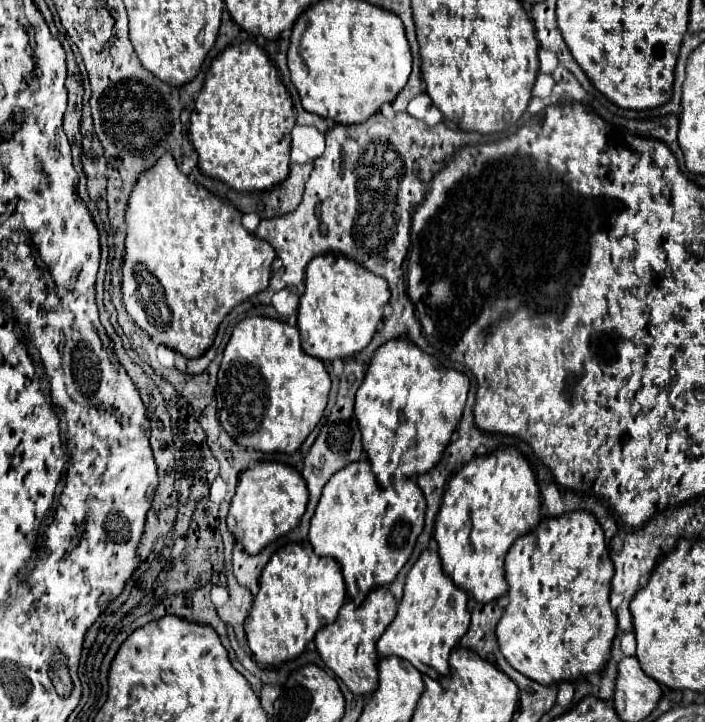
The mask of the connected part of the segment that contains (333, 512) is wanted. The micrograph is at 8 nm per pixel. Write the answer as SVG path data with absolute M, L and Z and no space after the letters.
M355 461L347 465L347 469L335 473L331 481L327 481L323 497L315 509L315 517L311 519L309 541L317 555L331 555L341 565L347 593L359 605L363 601L363 591L359 589L361 581L369 581L371 587L393 583L393 579L413 553L415 541L423 531L423 517L425 517L425 497L415 481L403 479L393 489L383 488L373 475L369 461Z

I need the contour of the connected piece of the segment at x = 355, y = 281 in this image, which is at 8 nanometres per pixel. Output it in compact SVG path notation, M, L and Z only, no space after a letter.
M319 255L315 257L305 271L305 293L299 299L299 317L297 317L297 329L301 333L301 345L303 351L321 359L321 361L333 361L333 359L347 359L359 353L363 347L369 345L373 333L377 331L377 325L383 319L383 307L389 303L389 287L383 277L369 273L355 261L343 257L343 255Z

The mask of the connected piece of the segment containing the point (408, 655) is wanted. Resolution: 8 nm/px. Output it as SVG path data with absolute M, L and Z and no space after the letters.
M423 551L407 575L403 599L393 623L377 641L377 653L381 657L401 657L423 675L439 679L449 673L449 655L467 633L469 623L471 615L467 611L467 593L443 573L437 553Z

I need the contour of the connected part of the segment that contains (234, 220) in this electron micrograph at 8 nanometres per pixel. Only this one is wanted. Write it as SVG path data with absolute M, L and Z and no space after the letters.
M165 153L155 169L143 173L143 177L139 177L139 181L135 183L135 189L131 191L131 197L129 197L129 207L127 207L127 237L125 237L125 261L123 261L123 303L125 303L125 309L127 313L131 315L131 319L155 341L155 343L161 343L161 345L167 345L171 347L173 351L185 355L185 357L199 357L203 355L211 345L213 345L213 339L217 335L217 327L219 323L225 319L225 315L239 303L247 301L249 297L257 295L259 291L267 289L269 285L269 275L271 275L271 263L275 259L275 249L255 237L253 233L249 233L243 223L241 223L241 213L239 209L235 209L231 203L225 203L221 201L219 197L215 197L213 193L209 193L205 187L201 185L195 185L193 181L187 179L187 175L183 175L179 169L177 169L177 163L173 159L171 153Z

